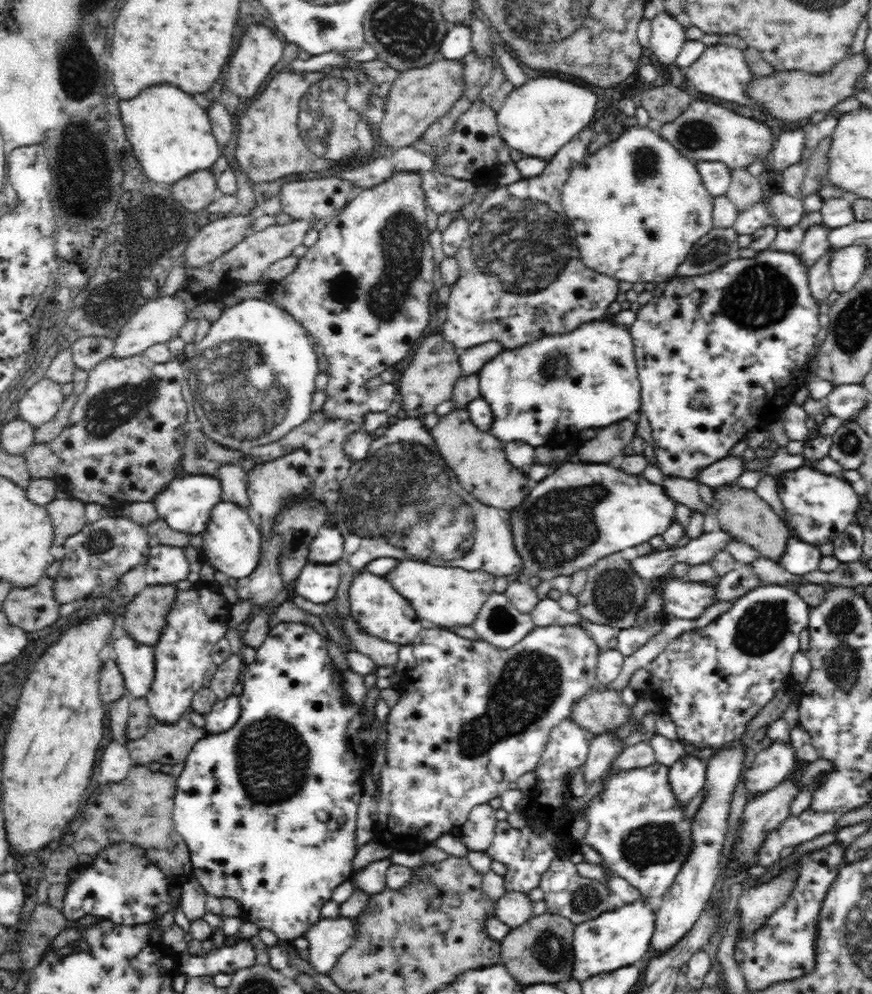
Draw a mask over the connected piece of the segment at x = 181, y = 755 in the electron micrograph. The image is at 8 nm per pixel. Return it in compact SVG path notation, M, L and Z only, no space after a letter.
M190 705L184 714L175 723L160 723L154 715L148 719L147 731L140 739L126 741L128 752L132 757L133 764L147 765L151 762L160 762L160 764L170 767L174 764L182 764L186 760L187 754L192 747L206 734L204 727L198 728L189 720L189 714L194 712L194 707Z

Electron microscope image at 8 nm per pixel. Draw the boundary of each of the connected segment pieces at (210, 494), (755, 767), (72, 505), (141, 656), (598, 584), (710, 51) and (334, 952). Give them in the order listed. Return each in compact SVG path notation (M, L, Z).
M183 473L174 477L160 489L151 500L155 506L158 519L162 519L174 531L188 535L198 534L208 525L210 509L221 500L221 486L216 477L197 473Z
M775 742L764 749L757 749L754 762L744 774L745 786L748 795L764 794L796 769L800 760L796 757L796 750L792 742Z
M76 498L54 499L43 507L48 513L50 522L53 526L52 546L62 546L69 536L80 532L80 529L86 524L85 503Z
M123 636L114 641L118 670L123 678L126 694L131 698L144 698L150 690L155 673L153 647Z
M622 551L599 558L592 566L587 567L583 574L585 588L577 599L578 612L585 619L622 630L637 625L640 610L644 608L651 590L648 588L648 582L632 570L632 563L622 556Z
M722 43L714 44L714 46L706 47L698 60L687 67L685 78L699 92L716 96L721 100L738 103L740 106L756 107L756 104L750 101L744 93L747 82L753 77L753 72L743 57L742 49Z
M345 917L320 918L316 924L310 924L303 937L308 942L309 961L322 973L328 973L339 959L341 952L347 949L353 941L353 919Z

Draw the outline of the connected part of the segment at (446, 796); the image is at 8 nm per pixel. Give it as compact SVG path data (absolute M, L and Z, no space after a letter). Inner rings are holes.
M581 625L534 627L520 642L510 648L501 649L485 640L470 640L448 628L425 626L411 644L416 665L410 670L412 684L399 690L399 699L391 708L384 721L387 731L386 762L380 773L380 798L378 798L379 818L376 831L379 836L388 839L402 839L411 830L428 832L430 838L439 839L444 834L455 834L452 830L460 828L468 821L469 815L476 806L487 804L492 799L501 798L512 783L526 772L532 772L555 726L570 718L572 703L582 696L590 687L598 685L595 680L597 654L600 648L592 636Z

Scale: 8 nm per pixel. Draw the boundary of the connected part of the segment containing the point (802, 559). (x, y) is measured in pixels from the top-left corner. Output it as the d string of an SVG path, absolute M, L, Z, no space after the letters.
M790 538L779 562L792 574L806 574L818 570L820 560L822 560L818 547L818 545Z

